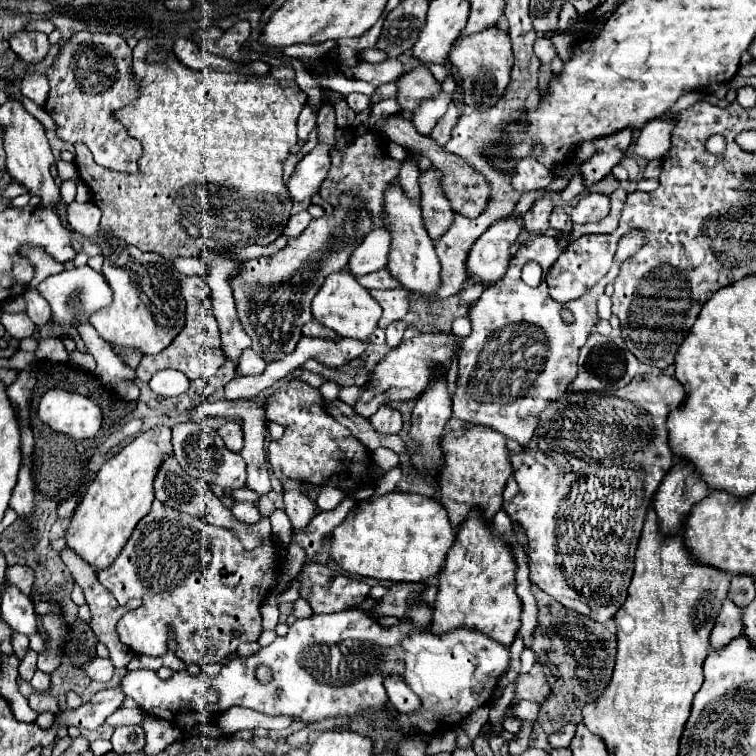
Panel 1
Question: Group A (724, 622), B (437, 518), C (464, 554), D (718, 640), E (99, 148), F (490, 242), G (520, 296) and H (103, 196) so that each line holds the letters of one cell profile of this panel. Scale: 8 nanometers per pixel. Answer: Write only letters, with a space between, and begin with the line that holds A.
A D
B
C
E
F
G
H

